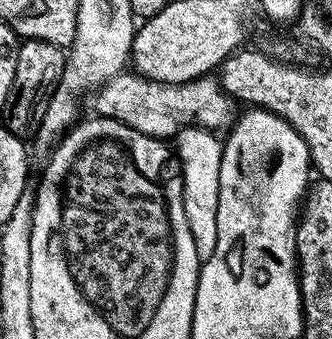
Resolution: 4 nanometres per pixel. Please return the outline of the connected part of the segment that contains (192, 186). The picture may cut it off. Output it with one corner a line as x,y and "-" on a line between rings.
189,127
181,129
174,138
174,153
180,156
180,173
184,176
186,223
190,223
190,235
194,235
196,250
202,259
207,259
218,243
218,175
224,150
221,138
216,137
219,136
215,132

